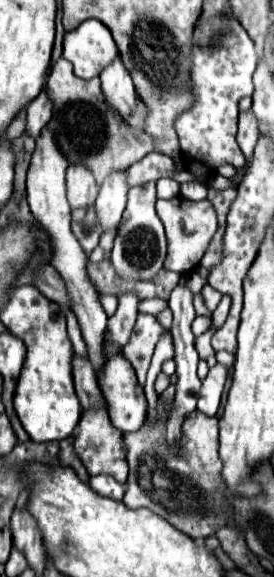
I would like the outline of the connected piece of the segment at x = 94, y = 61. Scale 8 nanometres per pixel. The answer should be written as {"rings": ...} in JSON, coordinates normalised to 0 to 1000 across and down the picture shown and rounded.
{"rings":[[[314,35],[234,62],[234,101],[270,111],[270,128],[328,139],[431,97],[401,52],[365,35]]]}

